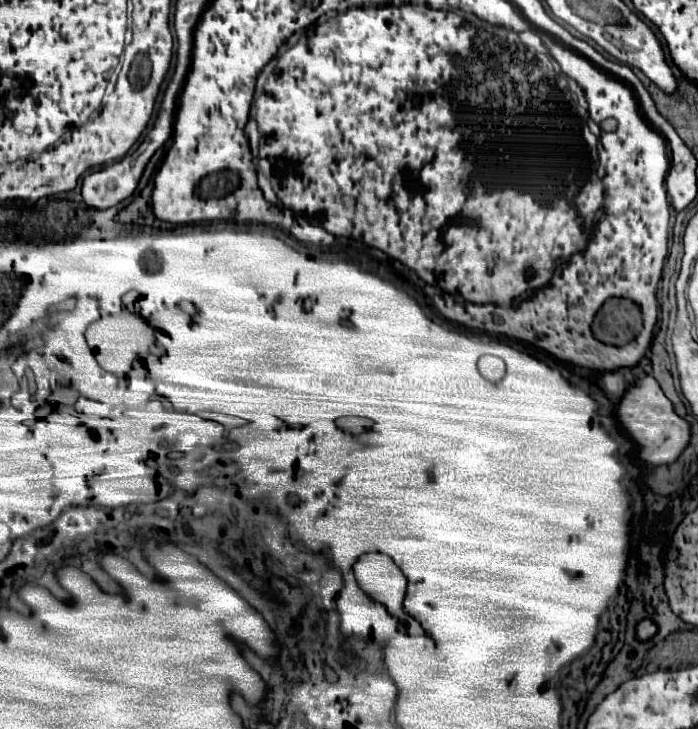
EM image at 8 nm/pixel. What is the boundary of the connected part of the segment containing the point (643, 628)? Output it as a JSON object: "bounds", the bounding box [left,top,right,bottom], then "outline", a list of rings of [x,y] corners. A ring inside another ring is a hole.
{"bounds":[637,619,657,641],"outline":[[[649,619],[637,623],[637,639],[639,639],[639,641],[647,641],[649,637],[655,635],[655,631],[657,631],[657,627],[655,627],[655,623],[649,621]]]}

